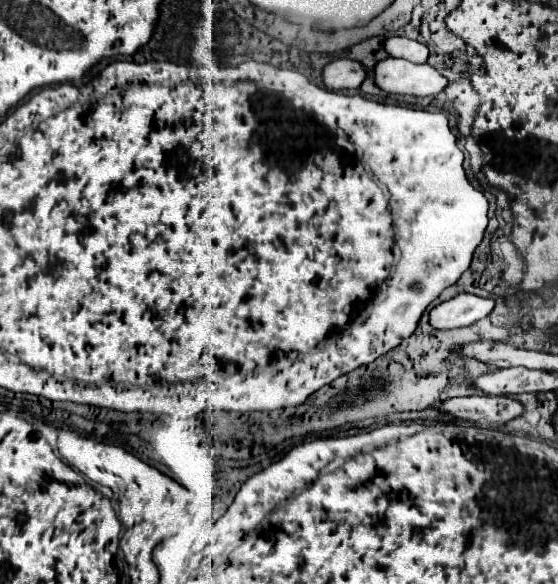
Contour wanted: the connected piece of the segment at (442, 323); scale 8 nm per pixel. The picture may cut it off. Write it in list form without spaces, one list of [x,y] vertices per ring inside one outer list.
[[[457,294],[455,298],[437,304],[429,312],[429,322],[437,330],[461,328],[489,316],[493,306],[495,302],[491,298],[481,298],[475,294]]]

